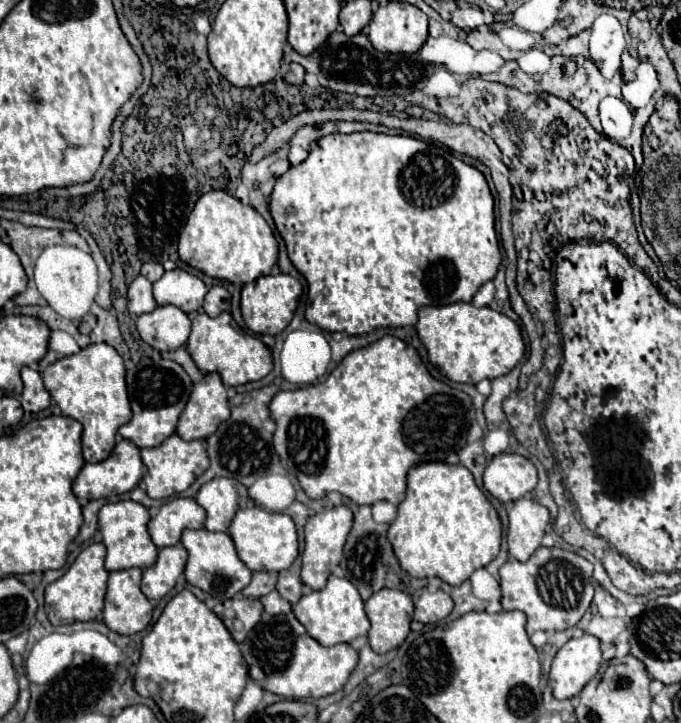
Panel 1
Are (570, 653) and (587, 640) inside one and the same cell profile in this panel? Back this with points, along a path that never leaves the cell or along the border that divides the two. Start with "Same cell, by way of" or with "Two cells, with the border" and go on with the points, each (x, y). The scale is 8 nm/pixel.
Same cell, by way of (571, 654), (578, 648)

